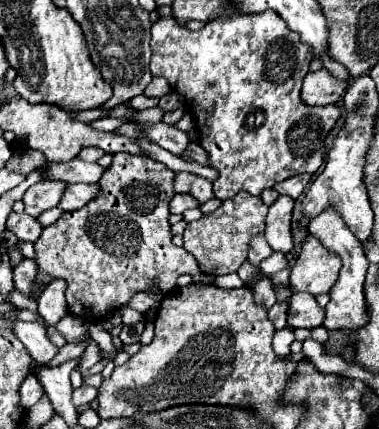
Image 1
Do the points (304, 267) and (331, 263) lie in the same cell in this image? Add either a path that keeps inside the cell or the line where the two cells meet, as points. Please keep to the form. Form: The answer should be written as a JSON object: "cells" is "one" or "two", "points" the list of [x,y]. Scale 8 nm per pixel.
{"cells":"one","points":[[318,268]]}

